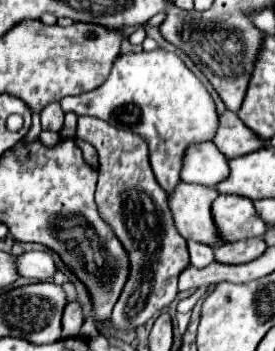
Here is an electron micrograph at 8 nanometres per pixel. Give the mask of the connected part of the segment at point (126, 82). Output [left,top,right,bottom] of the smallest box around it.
[61,49,219,193]

